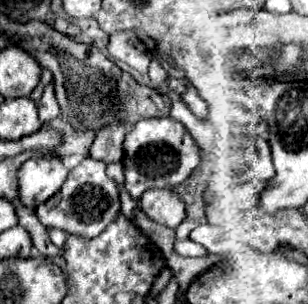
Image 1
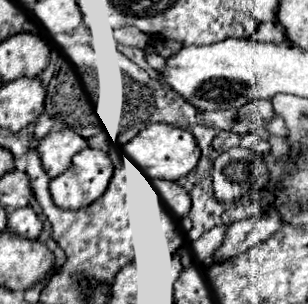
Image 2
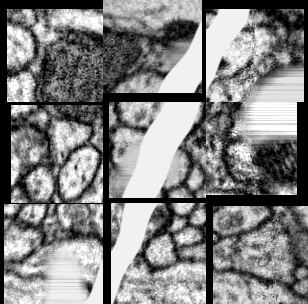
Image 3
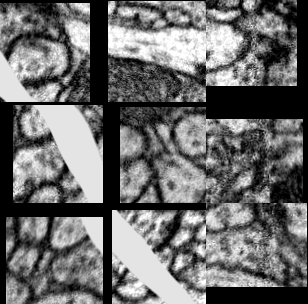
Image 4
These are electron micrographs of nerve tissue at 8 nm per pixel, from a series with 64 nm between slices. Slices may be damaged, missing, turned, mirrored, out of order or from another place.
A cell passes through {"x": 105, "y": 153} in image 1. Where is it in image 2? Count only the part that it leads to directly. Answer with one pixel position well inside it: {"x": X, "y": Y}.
{"x": 119, "y": 228}

